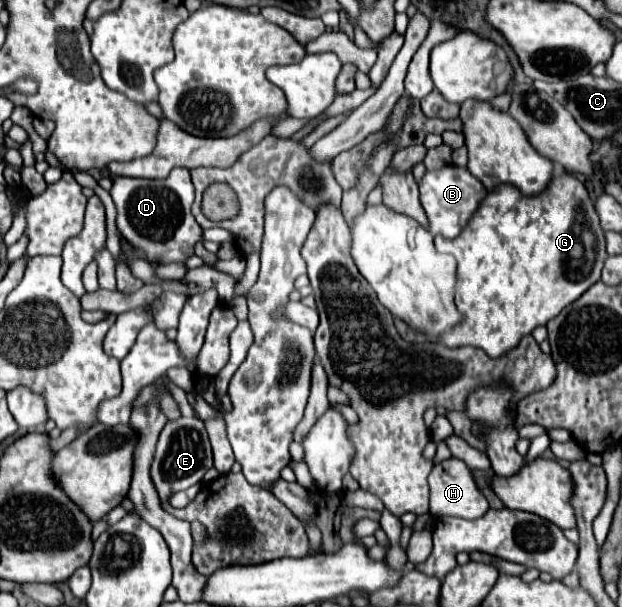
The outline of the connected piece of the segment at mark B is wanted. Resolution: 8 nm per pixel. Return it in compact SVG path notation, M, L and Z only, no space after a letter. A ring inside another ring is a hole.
M443 167L437 171L427 171L421 185L421 205L429 217L429 231L431 235L443 235L447 239L453 239L461 233L461 229L467 225L469 217L479 207L481 199L487 195L487 189L481 185L479 179L475 179L467 167Z

